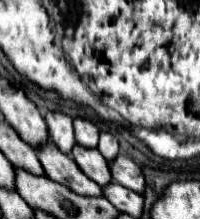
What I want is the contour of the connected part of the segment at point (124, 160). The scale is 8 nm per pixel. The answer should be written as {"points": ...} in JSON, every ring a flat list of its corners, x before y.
{"points":[[117,156,115,160,109,160,111,176,117,184,133,190,133,192,143,192,145,188,145,178,141,174,141,168,127,156]]}

